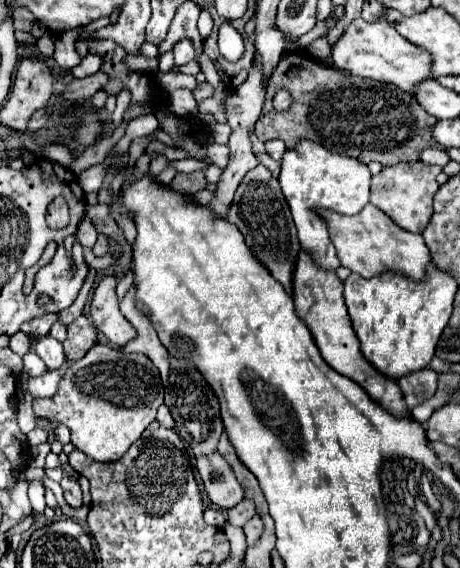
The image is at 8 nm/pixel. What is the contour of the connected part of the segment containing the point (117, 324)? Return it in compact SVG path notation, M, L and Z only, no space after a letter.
M103 276L97 284L93 298L91 298L91 320L93 326L113 344L113 346L125 346L129 340L137 336L135 328L125 320L125 316L119 312L117 296L115 296L115 278Z

